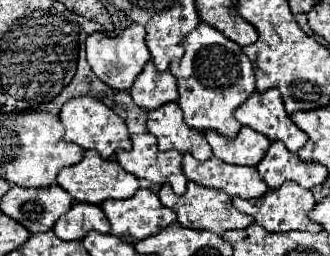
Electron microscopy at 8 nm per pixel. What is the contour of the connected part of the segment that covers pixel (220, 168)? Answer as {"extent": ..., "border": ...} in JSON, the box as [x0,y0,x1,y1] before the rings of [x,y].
{"extent":[182,153,268,199],"border":[[[190,153],[184,155],[182,167],[190,181],[204,187],[224,189],[230,197],[256,199],[268,191],[268,185],[260,179],[256,167],[234,167],[218,157],[198,161]]]}

